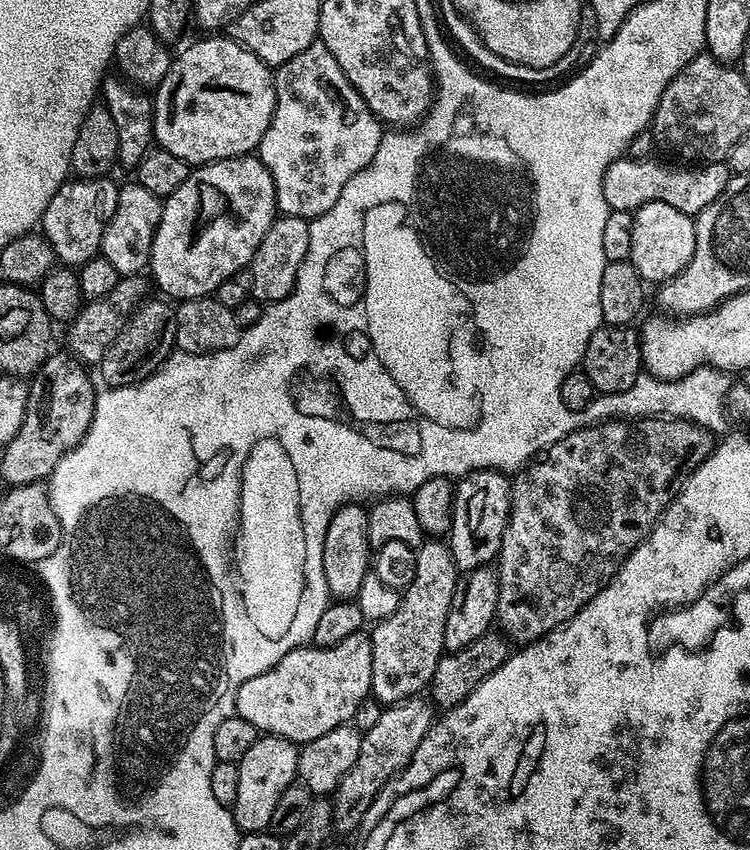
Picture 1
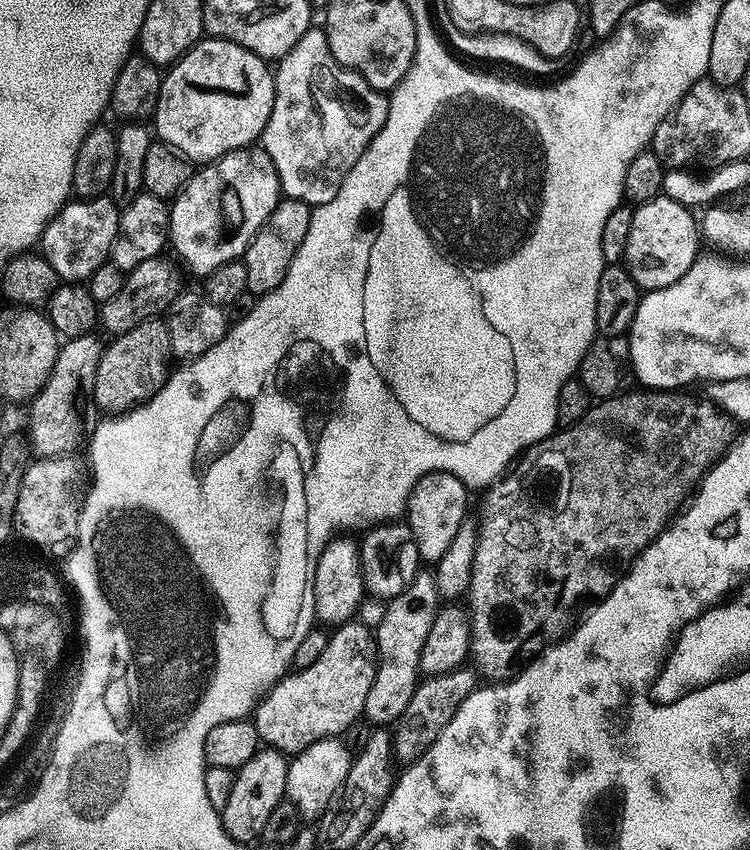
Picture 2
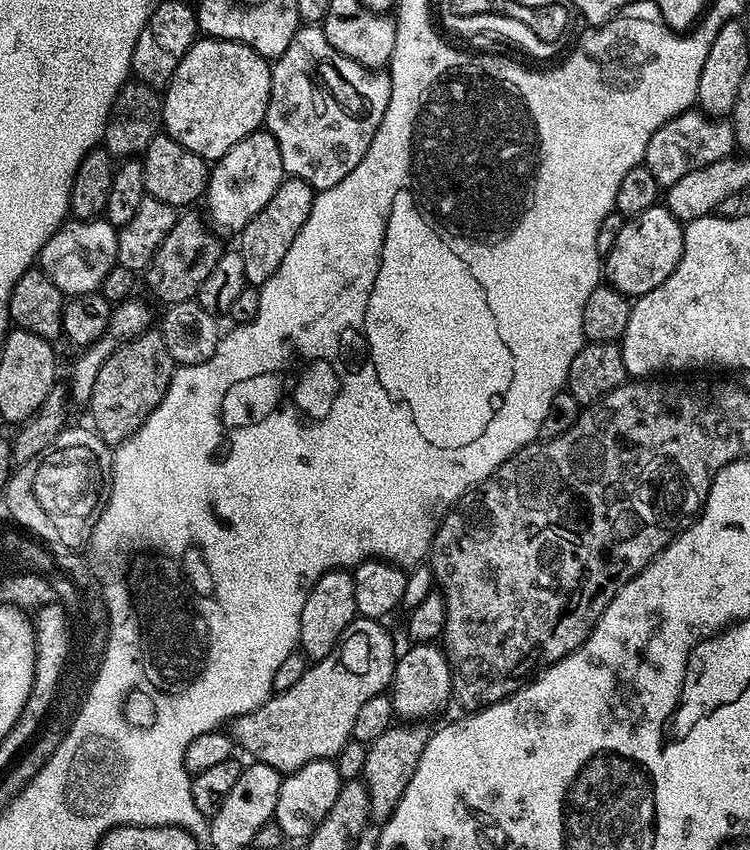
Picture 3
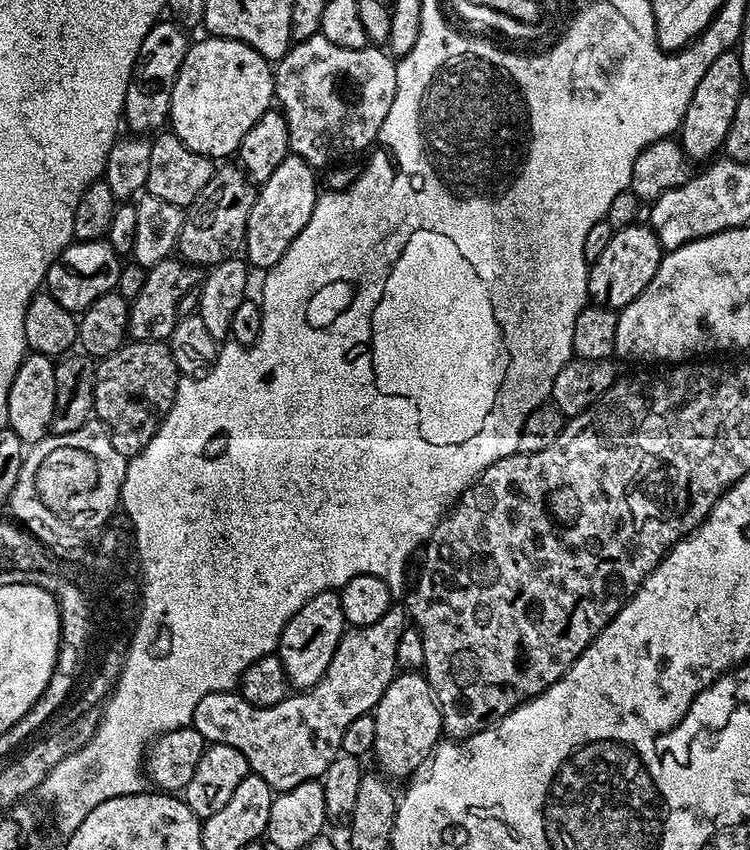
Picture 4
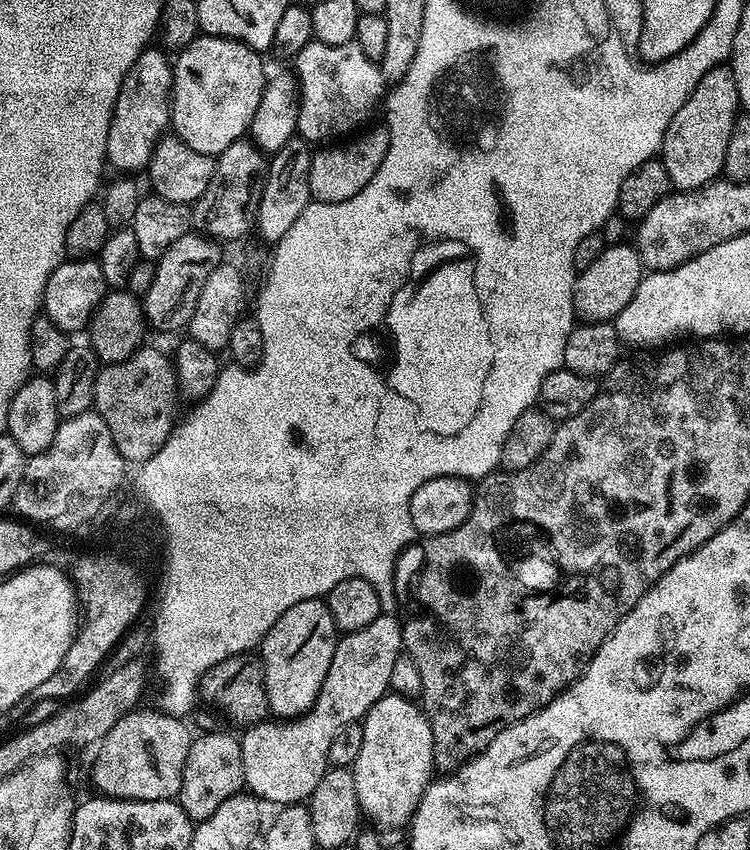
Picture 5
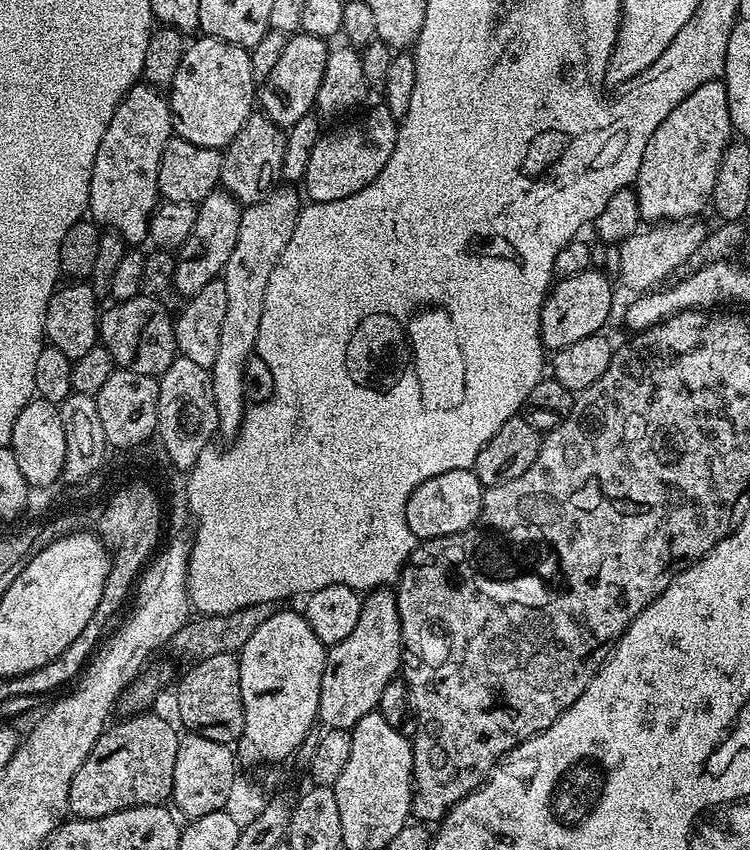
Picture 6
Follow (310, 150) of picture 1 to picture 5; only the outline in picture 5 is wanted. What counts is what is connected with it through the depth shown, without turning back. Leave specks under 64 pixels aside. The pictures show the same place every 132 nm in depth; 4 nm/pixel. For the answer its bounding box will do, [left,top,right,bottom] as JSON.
[294,39,386,146]

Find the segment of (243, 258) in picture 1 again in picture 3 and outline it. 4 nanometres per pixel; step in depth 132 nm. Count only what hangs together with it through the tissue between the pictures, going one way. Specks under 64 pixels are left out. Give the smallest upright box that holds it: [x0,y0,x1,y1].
[206,130,286,237]

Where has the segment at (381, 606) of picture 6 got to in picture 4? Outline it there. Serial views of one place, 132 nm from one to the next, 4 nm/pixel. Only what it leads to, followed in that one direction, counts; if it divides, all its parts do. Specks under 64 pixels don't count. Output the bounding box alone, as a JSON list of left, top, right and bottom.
[190,606,405,793]

